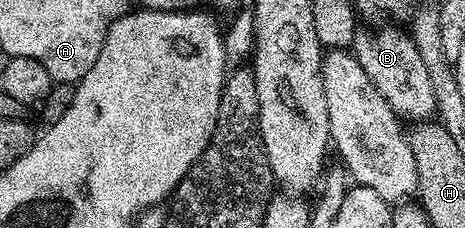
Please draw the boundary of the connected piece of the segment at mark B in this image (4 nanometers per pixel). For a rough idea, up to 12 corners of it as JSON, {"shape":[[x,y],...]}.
{"shape":[[360,27],[353,55],[400,117],[434,113],[404,29]]}

